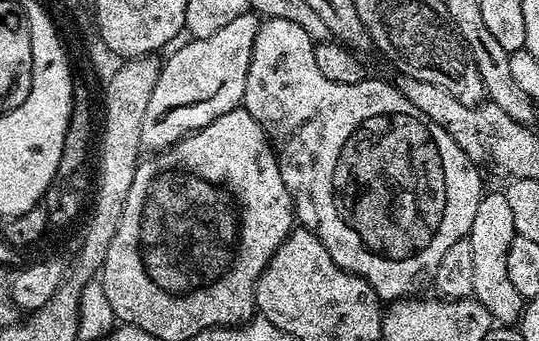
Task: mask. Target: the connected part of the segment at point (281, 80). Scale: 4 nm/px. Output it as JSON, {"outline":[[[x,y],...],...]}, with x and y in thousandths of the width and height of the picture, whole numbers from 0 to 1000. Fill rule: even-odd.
{"outline":[[[492,53],[484,79],[477,88],[473,129],[466,141],[466,188],[458,199],[458,258],[455,261],[455,293],[451,317],[488,375],[492,396],[499,402],[499,419],[506,428],[506,449],[514,455],[518,481],[518,516],[525,516],[525,540],[532,540],[532,563],[544,581],[547,639],[564,672],[575,680],[614,739],[614,762],[629,774],[647,804],[662,804],[688,845],[696,845],[699,871],[716,889],[733,886],[738,877],[763,877],[779,865],[781,848],[801,830],[803,812],[811,806],[814,762],[844,704],[865,695],[874,669],[874,645],[881,645],[881,610],[889,610],[889,587],[896,566],[892,548],[894,501],[878,472],[755,282],[748,282],[727,238],[705,240],[692,223],[681,223],[672,240],[659,246],[622,246],[622,235],[607,235],[592,196],[584,191],[583,120],[555,70],[540,70],[540,59],[518,59],[516,53]]]}

